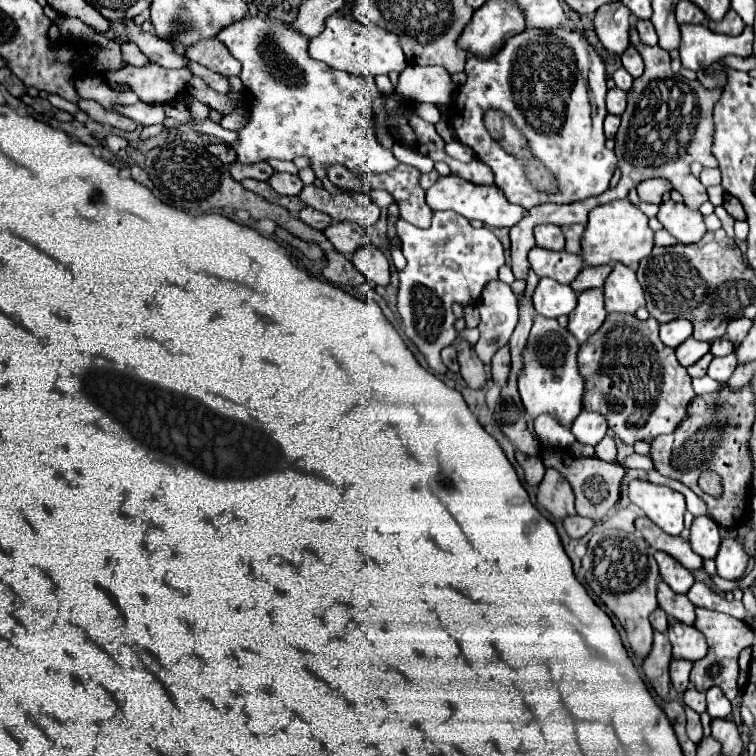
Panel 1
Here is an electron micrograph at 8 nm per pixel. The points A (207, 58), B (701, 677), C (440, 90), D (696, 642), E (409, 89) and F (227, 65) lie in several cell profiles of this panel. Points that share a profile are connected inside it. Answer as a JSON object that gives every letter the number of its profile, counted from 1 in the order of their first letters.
{"A":1,"B":2,"C":3,"D":4,"E":3,"F":1}

